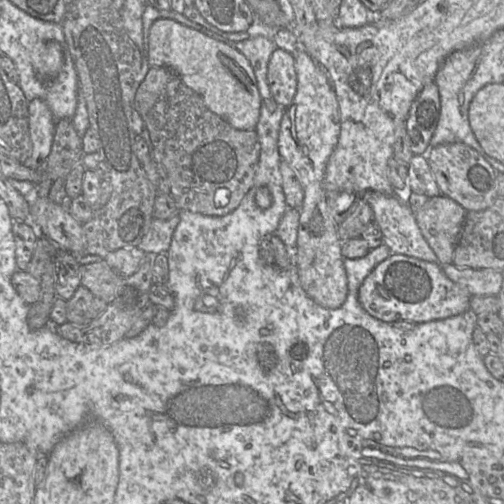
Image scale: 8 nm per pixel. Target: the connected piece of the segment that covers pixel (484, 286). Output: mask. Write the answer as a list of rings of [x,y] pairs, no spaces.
[[[441,265],[444,274],[470,296],[498,296],[503,282],[501,271]]]

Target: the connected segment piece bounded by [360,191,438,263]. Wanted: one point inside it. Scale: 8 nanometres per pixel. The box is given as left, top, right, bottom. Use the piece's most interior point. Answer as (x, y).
(400, 233)

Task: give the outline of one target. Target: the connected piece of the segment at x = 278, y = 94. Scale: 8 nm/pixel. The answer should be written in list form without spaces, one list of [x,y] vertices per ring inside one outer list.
[[[279,48],[272,53],[267,68],[267,81],[276,103],[289,107],[297,91],[295,59],[290,53]]]

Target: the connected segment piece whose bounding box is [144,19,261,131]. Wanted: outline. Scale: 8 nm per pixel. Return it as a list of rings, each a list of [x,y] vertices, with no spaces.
[[[160,19],[152,24],[148,38],[144,38],[144,47],[151,67],[168,67],[174,70],[185,85],[203,99],[211,112],[237,130],[255,130],[260,117],[261,96],[254,71],[242,53],[222,41],[169,19]]]

